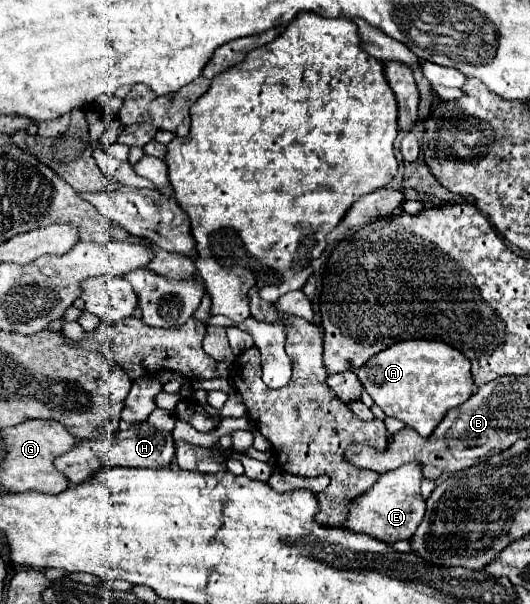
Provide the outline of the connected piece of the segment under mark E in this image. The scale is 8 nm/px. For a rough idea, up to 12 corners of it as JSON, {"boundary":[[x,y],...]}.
{"boundary":[[419,465],[383,473],[349,503],[343,527],[385,543],[425,515]]}

